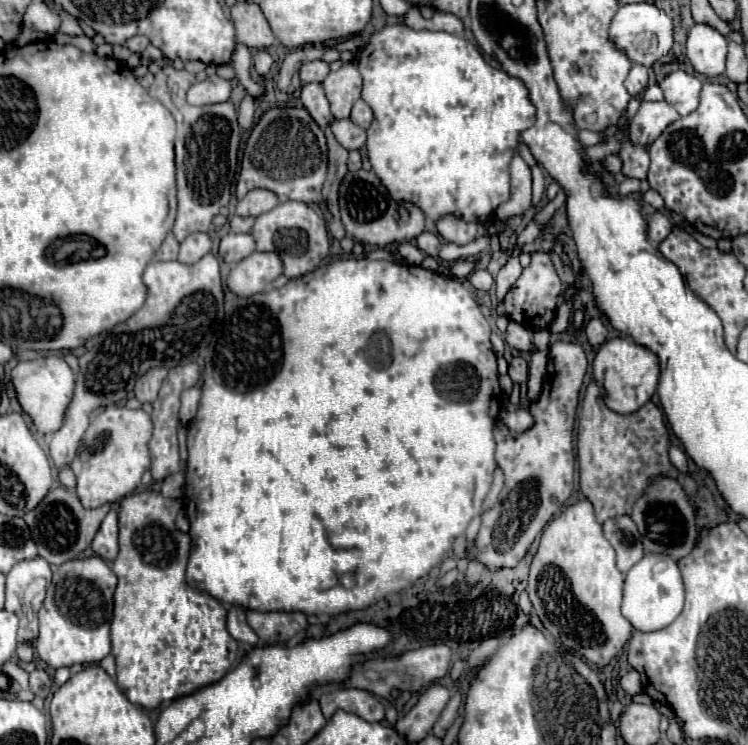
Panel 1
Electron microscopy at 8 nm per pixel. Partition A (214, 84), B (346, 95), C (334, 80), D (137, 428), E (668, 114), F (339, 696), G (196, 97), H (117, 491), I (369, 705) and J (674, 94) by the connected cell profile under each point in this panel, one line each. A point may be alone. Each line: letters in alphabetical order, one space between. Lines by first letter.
A G
B C
D H
E
F I
J

